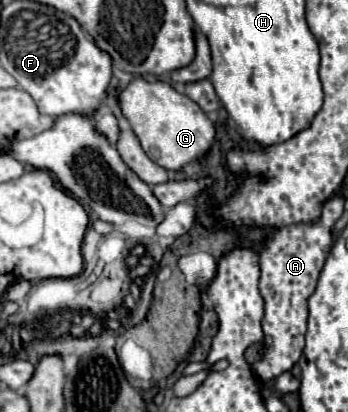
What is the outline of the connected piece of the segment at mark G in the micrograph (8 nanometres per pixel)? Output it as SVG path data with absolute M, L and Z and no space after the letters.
M138 77L120 93L120 107L140 139L144 153L166 171L174 173L184 165L200 161L216 143L216 127L206 113L164 81L148 83Z

